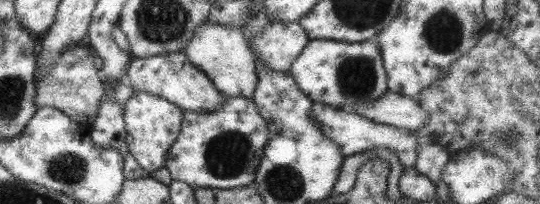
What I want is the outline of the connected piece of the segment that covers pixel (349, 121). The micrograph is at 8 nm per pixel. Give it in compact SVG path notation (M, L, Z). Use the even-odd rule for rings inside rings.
M314 102L311 108L311 115L319 129L329 136L342 151L345 157L356 155L367 150L376 150L377 148L388 148L396 153L403 168L414 167L417 163L419 147L421 142L417 139L419 136L415 131L409 131L403 128L380 124L373 120L368 120L352 110L338 109L319 102Z

